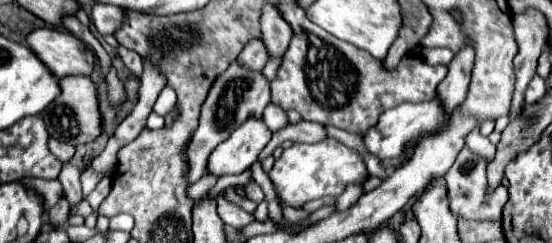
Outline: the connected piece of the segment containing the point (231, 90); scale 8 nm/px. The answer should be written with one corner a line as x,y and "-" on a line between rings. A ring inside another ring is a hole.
238,61
230,65
228,71
224,71
212,85
200,113
200,125
188,145
188,173
186,181
188,185
196,183
198,177
206,171
206,159
212,153
216,145
226,141
230,137
230,131
234,131
238,125
242,125
248,117
262,117
264,107
270,103
270,83
264,79
262,73
248,71
246,67
240,67

